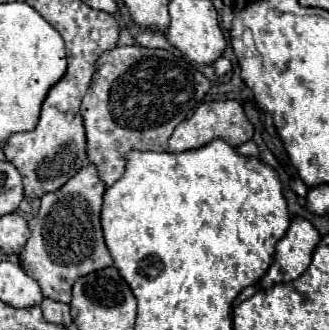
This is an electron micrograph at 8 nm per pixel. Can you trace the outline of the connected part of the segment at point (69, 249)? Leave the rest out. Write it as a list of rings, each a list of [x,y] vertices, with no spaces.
[[[94,165],[80,169],[62,189],[46,193],[40,201],[38,217],[30,219],[30,239],[20,253],[22,269],[40,285],[42,295],[60,303],[70,303],[76,279],[110,267],[112,257],[104,245],[100,227],[100,207],[106,187]]]

